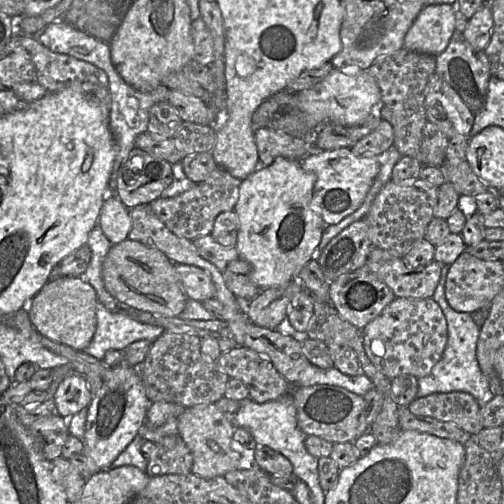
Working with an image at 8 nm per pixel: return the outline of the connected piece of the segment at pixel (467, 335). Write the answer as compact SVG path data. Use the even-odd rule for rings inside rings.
M450 265L441 266L441 277L432 297L445 315L447 321L448 340L441 359L433 367L429 375L418 378L417 397L425 397L434 393L466 392L471 394L483 407L495 396L482 373L477 359L477 343L480 328L471 314L455 311L445 297L445 284Z

